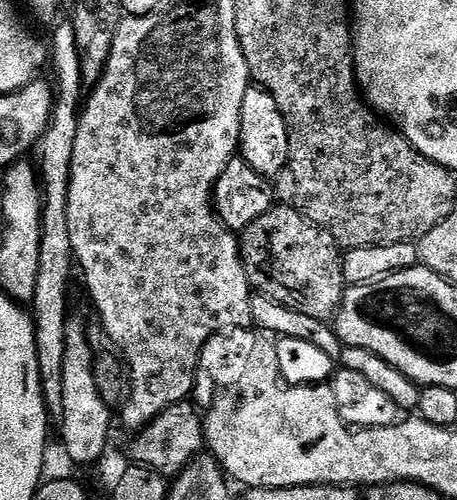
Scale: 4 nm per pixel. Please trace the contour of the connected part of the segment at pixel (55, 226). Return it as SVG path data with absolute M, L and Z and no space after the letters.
M69 23L54 26L55 34L49 42L49 68L55 72L53 80L54 105L51 108L51 124L43 133L43 140L37 146L39 165L37 173L41 178L43 195L43 216L38 218L41 227L41 251L37 263L37 287L29 302L35 323L37 339L37 367L41 371L43 398L48 414L62 418L63 372L65 371L65 327L69 320L67 296L71 293L71 269L73 273L73 243L69 243L69 175L73 159L74 140L81 112L81 98L85 93L85 82L81 75L81 61L77 59L77 38Z

